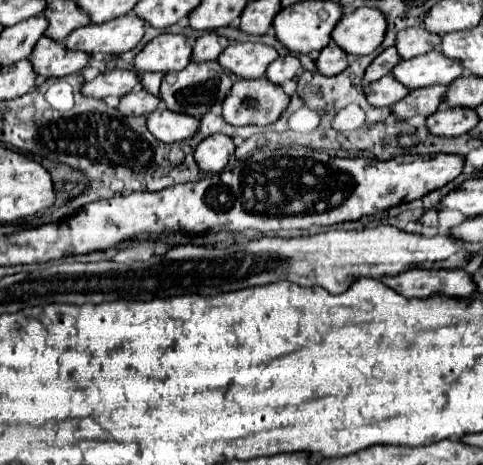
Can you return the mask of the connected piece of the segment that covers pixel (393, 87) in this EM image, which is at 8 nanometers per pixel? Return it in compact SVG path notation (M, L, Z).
M391 74L383 76L381 80L377 80L377 82L369 84L369 86L365 86L367 100L373 106L393 106L407 92L409 92L409 88L405 88L401 82L397 82Z

